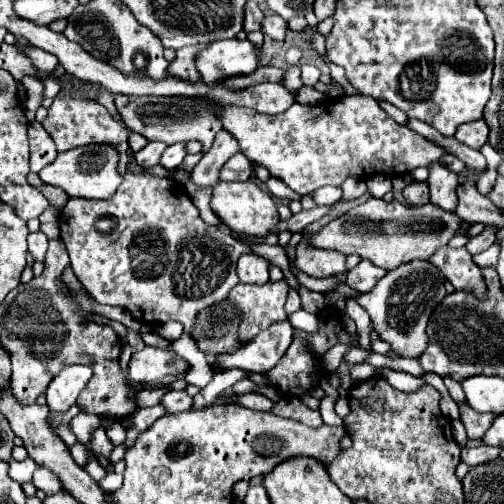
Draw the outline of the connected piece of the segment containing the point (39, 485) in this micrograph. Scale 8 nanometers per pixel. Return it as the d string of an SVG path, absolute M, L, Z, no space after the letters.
M44 467L36 469L32 483L36 485L36 489L42 489L46 495L52 495L52 493L58 493L58 491L64 489L62 483L60 483L60 479L52 471L48 471Z

